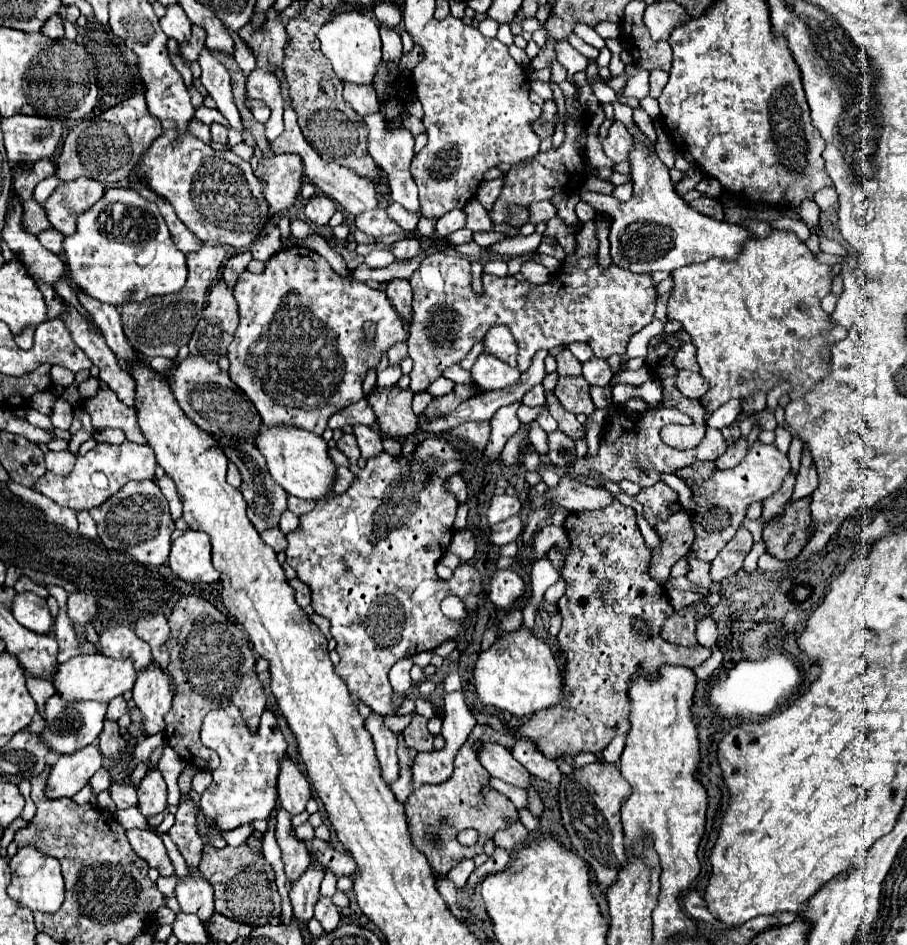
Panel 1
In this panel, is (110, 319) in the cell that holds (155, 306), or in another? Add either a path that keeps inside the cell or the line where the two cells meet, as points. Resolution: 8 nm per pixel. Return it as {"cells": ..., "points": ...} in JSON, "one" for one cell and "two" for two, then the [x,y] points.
{"cells":"two","points":[[120,310],[124,335],[126,336],[128,343],[132,345],[132,347],[135,349],[135,352],[137,352],[139,356]]}

